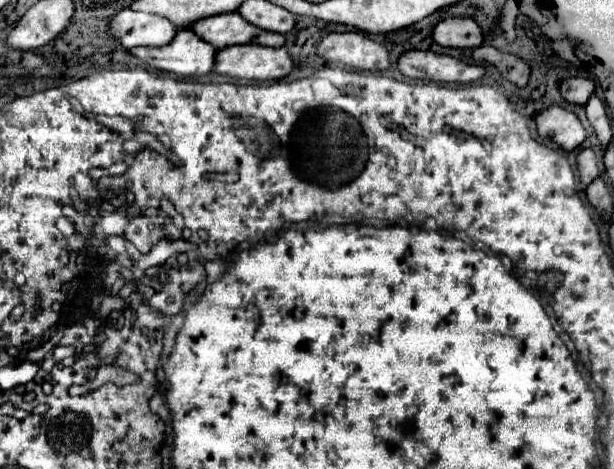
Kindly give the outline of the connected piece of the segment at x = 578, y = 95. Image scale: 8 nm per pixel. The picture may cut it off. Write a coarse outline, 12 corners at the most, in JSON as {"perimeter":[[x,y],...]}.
{"perimeter":[[590,78],[564,80],[560,90],[564,100],[586,104],[594,92]]}

